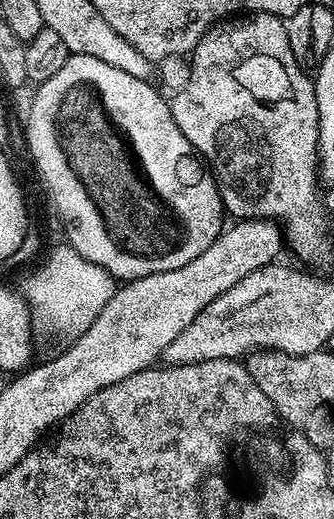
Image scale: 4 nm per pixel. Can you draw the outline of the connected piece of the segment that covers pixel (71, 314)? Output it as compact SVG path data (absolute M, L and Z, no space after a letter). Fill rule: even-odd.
M61 244L46 258L46 263L26 282L24 297L30 308L33 329L46 338L79 338L108 304L116 289L116 279L100 264L84 260L69 244Z

